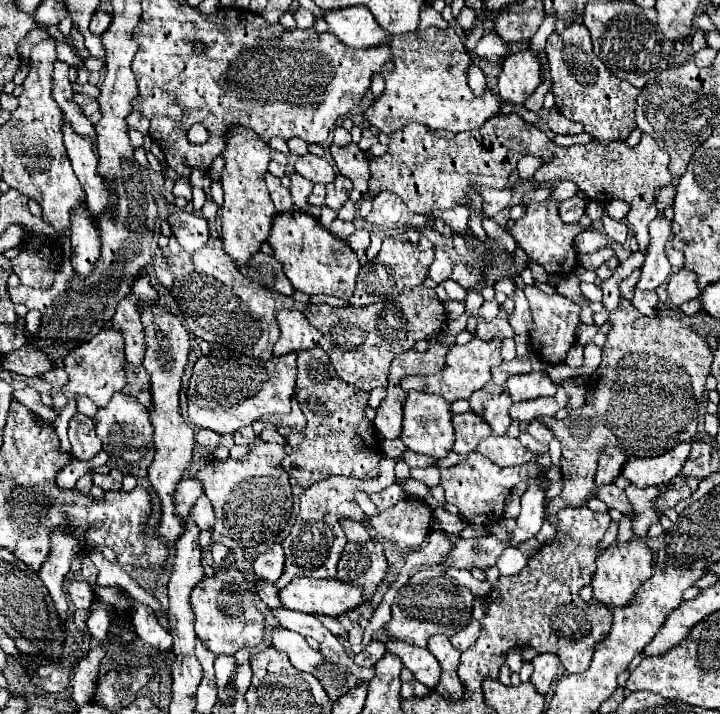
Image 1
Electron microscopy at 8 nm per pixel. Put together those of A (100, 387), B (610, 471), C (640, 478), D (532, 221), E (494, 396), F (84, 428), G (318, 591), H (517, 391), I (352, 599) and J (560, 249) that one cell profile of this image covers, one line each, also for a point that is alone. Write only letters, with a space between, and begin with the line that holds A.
A
B
C
D J
E
F
G I
H

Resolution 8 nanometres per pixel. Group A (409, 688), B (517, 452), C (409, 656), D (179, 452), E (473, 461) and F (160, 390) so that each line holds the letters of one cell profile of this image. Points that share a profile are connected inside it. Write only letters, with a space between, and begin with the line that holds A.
A
B
C
D F
E

